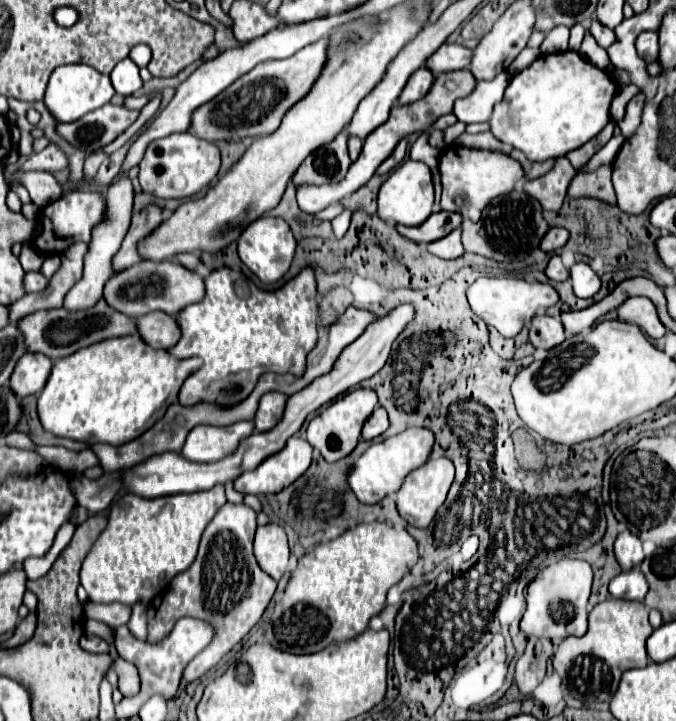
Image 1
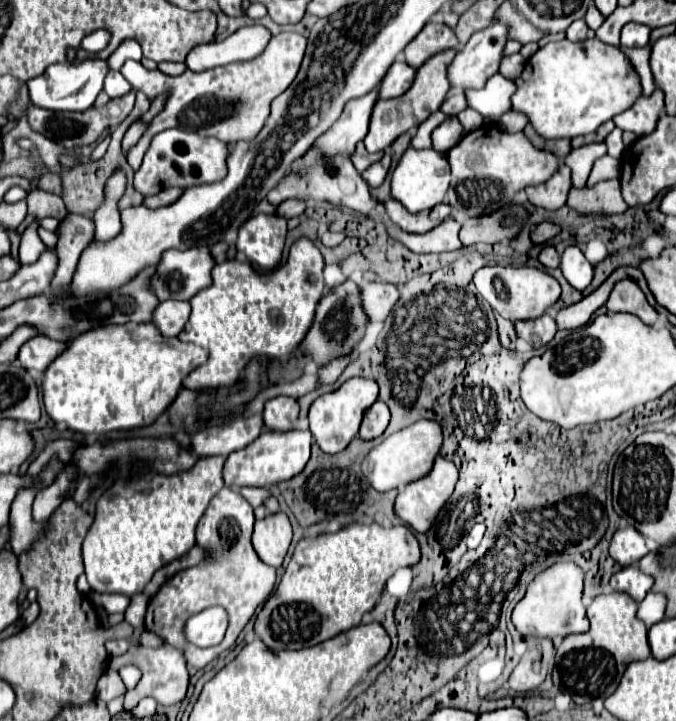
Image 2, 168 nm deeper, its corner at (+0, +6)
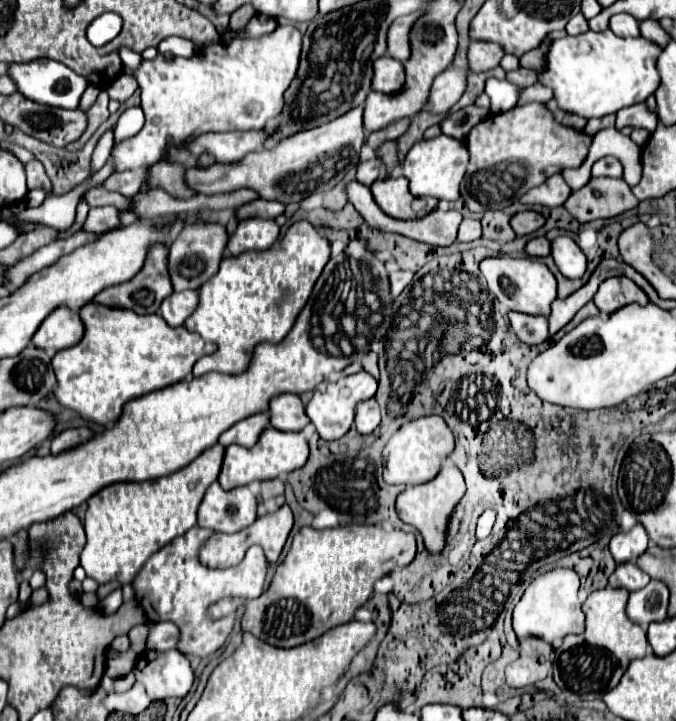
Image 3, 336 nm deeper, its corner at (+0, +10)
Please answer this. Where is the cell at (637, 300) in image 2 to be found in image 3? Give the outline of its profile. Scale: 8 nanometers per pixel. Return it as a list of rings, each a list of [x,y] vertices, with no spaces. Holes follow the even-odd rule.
[[[616,276],[616,278],[608,278],[600,290],[594,296],[594,304],[600,308],[602,314],[610,314],[616,312],[618,308],[630,304],[630,302],[638,302],[640,306],[646,306],[650,300],[648,296],[626,276]]]

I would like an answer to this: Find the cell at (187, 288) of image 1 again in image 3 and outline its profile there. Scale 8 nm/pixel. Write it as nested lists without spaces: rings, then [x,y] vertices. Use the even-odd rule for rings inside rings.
[[[198,222],[198,226],[186,226],[186,230],[182,230],[178,240],[174,240],[174,244],[170,246],[170,254],[168,254],[168,274],[174,292],[198,290],[202,282],[210,280],[218,272],[226,242],[228,242],[228,234],[226,228],[220,224]]]

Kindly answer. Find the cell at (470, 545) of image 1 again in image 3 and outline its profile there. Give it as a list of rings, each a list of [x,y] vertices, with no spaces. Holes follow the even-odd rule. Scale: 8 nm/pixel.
[[[492,510],[482,512],[482,516],[478,518],[478,528],[476,528],[476,538],[478,540],[482,540],[482,538],[486,538],[490,534],[490,530],[494,526],[494,518],[496,518],[496,514]]]

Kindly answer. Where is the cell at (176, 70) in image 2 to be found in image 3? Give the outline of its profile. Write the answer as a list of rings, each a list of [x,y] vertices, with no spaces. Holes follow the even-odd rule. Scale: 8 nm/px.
[[[170,36],[158,44],[158,52],[160,54],[172,54],[172,56],[192,56],[196,52],[196,46],[186,38]]]

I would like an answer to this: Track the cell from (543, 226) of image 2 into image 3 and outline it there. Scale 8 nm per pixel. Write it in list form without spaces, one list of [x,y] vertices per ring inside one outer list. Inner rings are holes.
[[[520,212],[520,214],[514,214],[512,216],[512,230],[518,234],[518,236],[526,236],[526,234],[532,234],[536,232],[538,228],[542,228],[546,224],[546,218],[538,212]]]

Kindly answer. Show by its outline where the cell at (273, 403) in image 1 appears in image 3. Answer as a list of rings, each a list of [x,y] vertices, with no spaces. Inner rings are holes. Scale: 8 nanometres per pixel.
[[[280,394],[270,400],[270,424],[282,432],[300,432],[308,424],[298,394]]]

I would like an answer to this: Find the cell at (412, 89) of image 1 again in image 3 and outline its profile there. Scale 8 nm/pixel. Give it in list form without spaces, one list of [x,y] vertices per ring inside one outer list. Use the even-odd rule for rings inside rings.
[[[384,56],[384,58],[378,58],[378,62],[374,62],[374,84],[372,84],[372,88],[376,92],[396,94],[402,90],[404,80],[406,80],[406,74],[404,74],[402,62],[394,60],[392,56]]]

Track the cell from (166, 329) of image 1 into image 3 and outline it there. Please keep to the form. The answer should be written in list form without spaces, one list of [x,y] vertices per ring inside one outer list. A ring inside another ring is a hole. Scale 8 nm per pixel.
[[[196,290],[174,292],[162,300],[160,316],[166,320],[168,326],[176,328],[176,326],[184,324],[184,320],[194,312],[196,304],[198,304],[198,292]]]

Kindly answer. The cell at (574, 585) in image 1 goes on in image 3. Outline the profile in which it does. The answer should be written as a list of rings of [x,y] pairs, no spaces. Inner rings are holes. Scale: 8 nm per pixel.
[[[554,568],[534,578],[514,608],[512,624],[516,636],[518,638],[536,636],[550,642],[554,648],[558,648],[566,634],[582,634],[584,612],[580,608],[582,604],[578,600],[578,588],[580,588],[580,578],[574,570],[568,568]]]

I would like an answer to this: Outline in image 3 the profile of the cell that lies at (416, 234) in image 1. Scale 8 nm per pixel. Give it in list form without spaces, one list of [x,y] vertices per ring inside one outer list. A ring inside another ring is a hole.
[[[386,178],[378,180],[370,186],[376,204],[392,218],[398,220],[416,220],[428,216],[436,210],[436,198],[414,198],[408,192],[408,184],[404,178]]]

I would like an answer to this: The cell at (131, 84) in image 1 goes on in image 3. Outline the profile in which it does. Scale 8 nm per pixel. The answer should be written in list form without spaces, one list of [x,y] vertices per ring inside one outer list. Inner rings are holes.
[[[286,24],[286,26],[278,26],[272,34],[260,40],[234,40],[230,44],[216,42],[206,48],[200,48],[192,58],[168,60],[164,56],[156,56],[154,60],[142,60],[140,66],[134,70],[124,68],[122,72],[134,76],[142,90],[142,110],[146,114],[146,124],[136,136],[114,146],[112,156],[116,170],[134,170],[158,162],[158,154],[162,154],[162,146],[166,146],[160,134],[164,126],[168,126],[168,134],[172,138],[194,138],[194,134],[204,134],[204,132],[262,130],[266,122],[276,118],[282,110],[282,94],[286,86],[290,86],[298,70],[300,48],[302,48],[300,30],[292,24]]]

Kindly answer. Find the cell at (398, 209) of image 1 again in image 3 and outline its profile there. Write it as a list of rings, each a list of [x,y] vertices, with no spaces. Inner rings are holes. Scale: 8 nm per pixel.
[[[440,134],[432,140],[420,140],[418,144],[414,144],[404,158],[402,170],[404,178],[410,182],[408,188],[414,198],[432,196],[438,200],[456,200],[460,196],[460,182],[466,172],[466,162],[468,154],[464,142]]]

